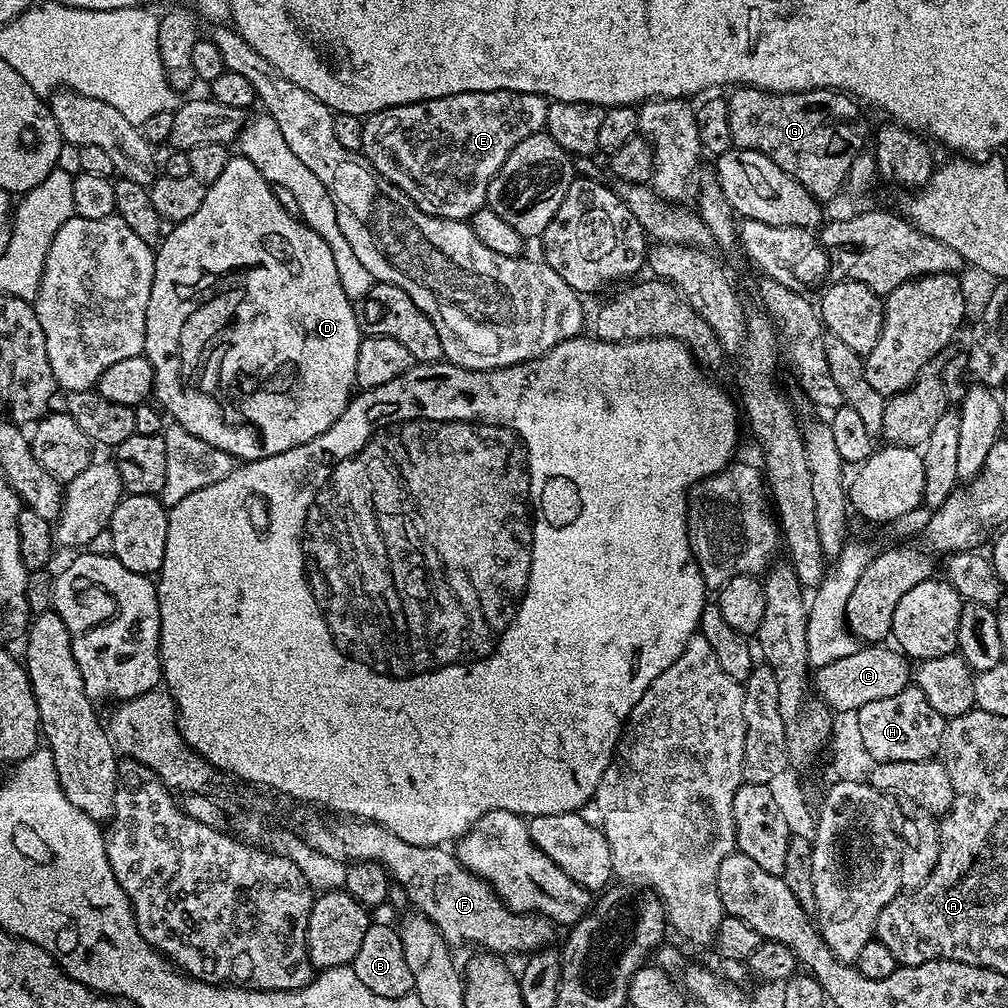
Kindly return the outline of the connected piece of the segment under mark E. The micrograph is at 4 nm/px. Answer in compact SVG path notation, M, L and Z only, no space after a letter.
M467 92L399 104L364 120L362 155L426 214L467 221L485 207L488 187L510 150L541 131L549 101L533 92Z

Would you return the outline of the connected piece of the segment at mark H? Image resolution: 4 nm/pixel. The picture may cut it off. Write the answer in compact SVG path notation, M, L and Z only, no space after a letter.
M909 686L890 698L869 702L856 712L863 744L876 762L922 762L941 751L946 717L926 702L926 694L920 688Z

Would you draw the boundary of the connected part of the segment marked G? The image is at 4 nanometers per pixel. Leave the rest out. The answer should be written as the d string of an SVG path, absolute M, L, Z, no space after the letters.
M736 86L727 93L726 99L733 145L766 154L774 166L786 170L786 174L794 177L810 195L821 202L829 202L839 192L841 194L851 162L870 144L868 120L860 113L861 105L847 92L826 88L814 88L806 92L764 92L761 88Z

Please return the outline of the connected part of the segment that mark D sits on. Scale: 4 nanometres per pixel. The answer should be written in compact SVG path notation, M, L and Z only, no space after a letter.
M239 154L229 155L222 174L218 174L218 178L207 185L206 198L202 198L202 206L198 206L198 211L171 230L173 232L169 236L167 233L155 249L154 282L150 286L150 306L146 306L143 355L147 356L154 372L154 396L159 407L169 417L172 415L171 419L181 424L195 438L208 442L218 450L224 450L240 462L282 454L330 430L330 426L338 422L354 395L354 362L358 360L358 346L362 339L354 302L346 290L342 290L342 281L338 279L330 246L326 246L326 242L322 242L322 238L318 238L318 234L314 234L314 230L310 230L303 220L283 208L272 193L272 185L266 182L266 178L262 178L262 174L258 174L254 162Z

